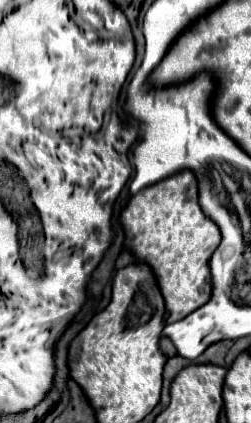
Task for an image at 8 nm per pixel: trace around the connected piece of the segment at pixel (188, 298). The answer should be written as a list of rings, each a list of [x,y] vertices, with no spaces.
[[[179,172],[163,182],[157,182],[139,194],[135,194],[127,208],[119,214],[119,224],[125,232],[123,246],[129,248],[137,262],[147,264],[157,274],[159,290],[165,298],[165,324],[181,320],[183,316],[191,314],[199,306],[203,306],[211,298],[211,278],[209,278],[209,258],[221,242],[219,228],[201,212],[197,202],[197,180],[191,172]]]

